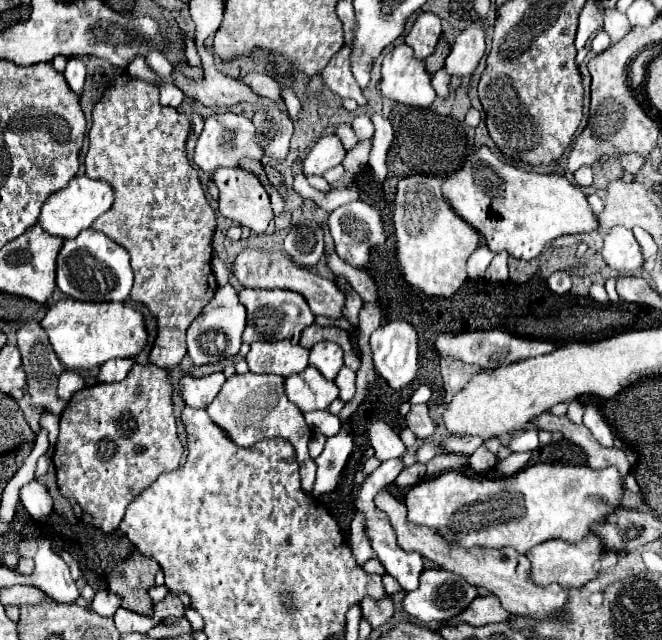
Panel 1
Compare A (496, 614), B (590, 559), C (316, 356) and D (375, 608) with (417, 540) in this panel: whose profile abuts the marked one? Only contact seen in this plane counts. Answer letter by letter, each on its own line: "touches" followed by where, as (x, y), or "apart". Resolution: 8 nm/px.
A: touches (500, 602)
B: touches (531, 578)
C: apart
D: apart

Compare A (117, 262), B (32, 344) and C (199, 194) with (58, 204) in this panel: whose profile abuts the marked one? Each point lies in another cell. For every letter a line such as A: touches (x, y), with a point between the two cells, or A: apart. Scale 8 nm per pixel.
A: touches (77, 235)
B: apart
C: touches (113, 191)

